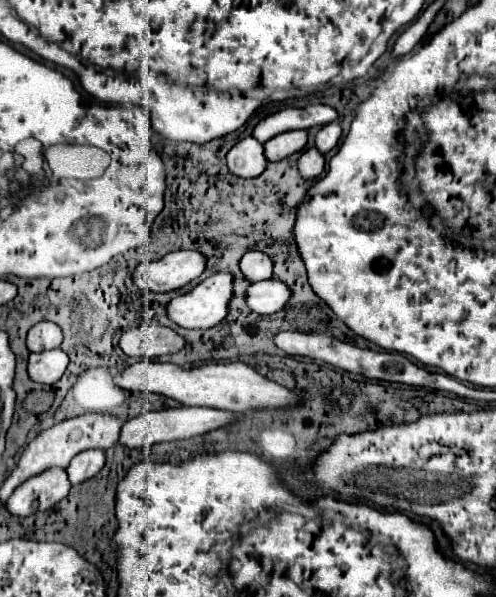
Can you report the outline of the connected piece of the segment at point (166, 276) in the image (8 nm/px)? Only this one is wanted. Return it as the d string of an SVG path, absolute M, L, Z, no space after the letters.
M174 251L160 261L146 261L134 271L134 283L152 293L172 293L196 281L206 269L200 251Z

